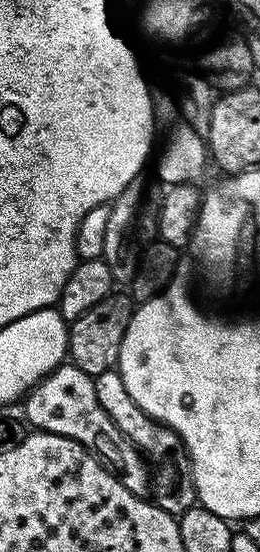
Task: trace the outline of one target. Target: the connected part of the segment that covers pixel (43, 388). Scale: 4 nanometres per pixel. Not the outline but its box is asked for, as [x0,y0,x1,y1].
[25,363,144,479]

